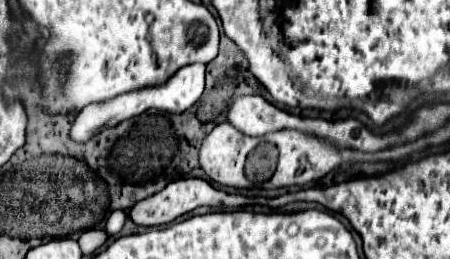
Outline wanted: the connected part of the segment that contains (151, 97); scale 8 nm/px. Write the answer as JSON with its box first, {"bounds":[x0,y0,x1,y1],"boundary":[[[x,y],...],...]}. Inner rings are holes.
{"bounds":[70,64,204,142],"boundary":[[[190,64],[186,68],[180,68],[170,80],[166,80],[166,84],[158,84],[158,88],[142,88],[142,90],[134,90],[134,92],[126,92],[122,96],[116,96],[114,100],[106,100],[106,104],[88,104],[86,108],[82,108],[82,112],[76,116],[74,126],[70,130],[70,136],[76,142],[86,142],[90,140],[96,132],[116,126],[122,120],[134,118],[138,114],[142,114],[144,110],[150,108],[158,108],[164,112],[184,112],[188,110],[192,104],[196,104],[204,92],[204,64]]]}

